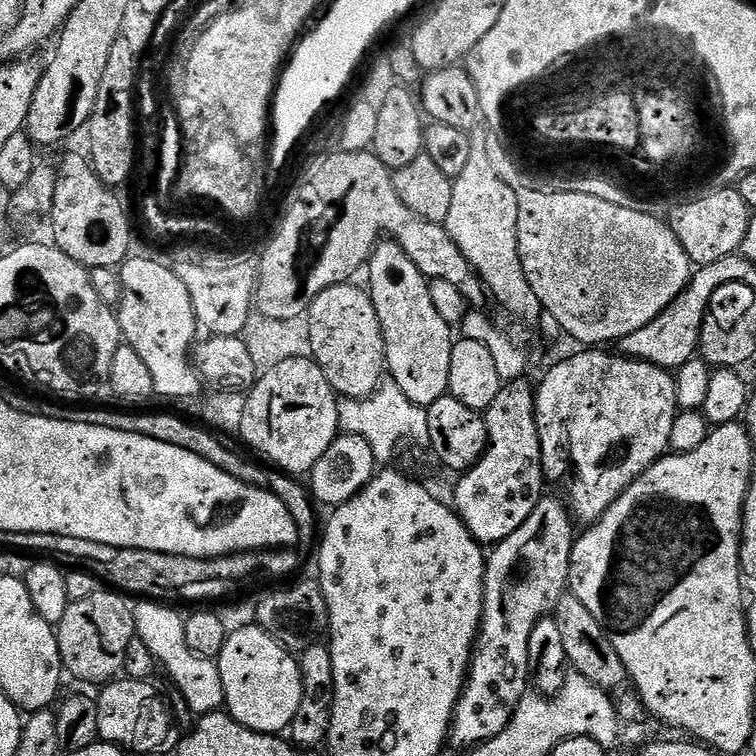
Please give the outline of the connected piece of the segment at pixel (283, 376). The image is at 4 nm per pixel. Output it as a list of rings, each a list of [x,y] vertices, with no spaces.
[[[311,356],[287,359],[263,373],[246,397],[239,439],[261,452],[263,459],[281,472],[311,473],[340,432],[340,400]]]

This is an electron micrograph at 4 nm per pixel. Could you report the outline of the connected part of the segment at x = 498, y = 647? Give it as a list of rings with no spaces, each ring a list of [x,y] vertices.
[[[541,498],[534,514],[510,534],[501,544],[491,549],[484,565],[484,619],[480,621],[480,635],[472,650],[472,662],[468,665],[468,679],[464,681],[464,690],[456,704],[456,713],[452,716],[450,733],[451,747],[467,750],[477,744],[485,744],[490,738],[502,734],[530,688],[530,671],[528,659],[530,651],[530,634],[539,620],[547,617],[556,604],[569,591],[568,575],[570,558],[574,543],[572,532],[573,517],[569,509],[560,500]]]

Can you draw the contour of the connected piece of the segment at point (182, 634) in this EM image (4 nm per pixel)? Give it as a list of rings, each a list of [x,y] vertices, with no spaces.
[[[141,599],[132,610],[136,639],[144,643],[146,650],[150,650],[162,672],[164,668],[165,674],[172,679],[173,686],[180,691],[181,698],[188,703],[189,710],[196,712],[197,717],[209,716],[225,707],[219,663],[207,656],[194,654],[194,650],[186,646],[185,617],[179,616],[172,608],[175,607],[164,602]]]

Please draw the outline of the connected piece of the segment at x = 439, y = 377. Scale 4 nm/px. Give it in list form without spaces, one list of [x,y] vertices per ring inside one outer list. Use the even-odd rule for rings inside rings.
[[[391,238],[381,239],[380,243],[372,252],[372,256],[366,265],[366,273],[368,272],[368,284],[366,283],[366,291],[372,297],[376,313],[378,314],[378,322],[382,326],[382,334],[384,335],[384,359],[386,361],[386,372],[390,377],[391,383],[398,386],[398,390],[402,390],[402,394],[406,394],[406,398],[410,398],[410,402],[414,402],[423,408],[429,408],[434,402],[438,402],[438,398],[442,398],[448,392],[448,383],[450,382],[450,354],[454,343],[453,325],[442,322],[442,317],[438,314],[438,306],[434,306],[432,301],[432,290],[428,277],[422,274],[422,270],[418,270],[418,266],[414,266],[414,262],[410,258],[410,254],[406,254],[406,250],[402,250],[402,246],[398,246],[398,242]]]

